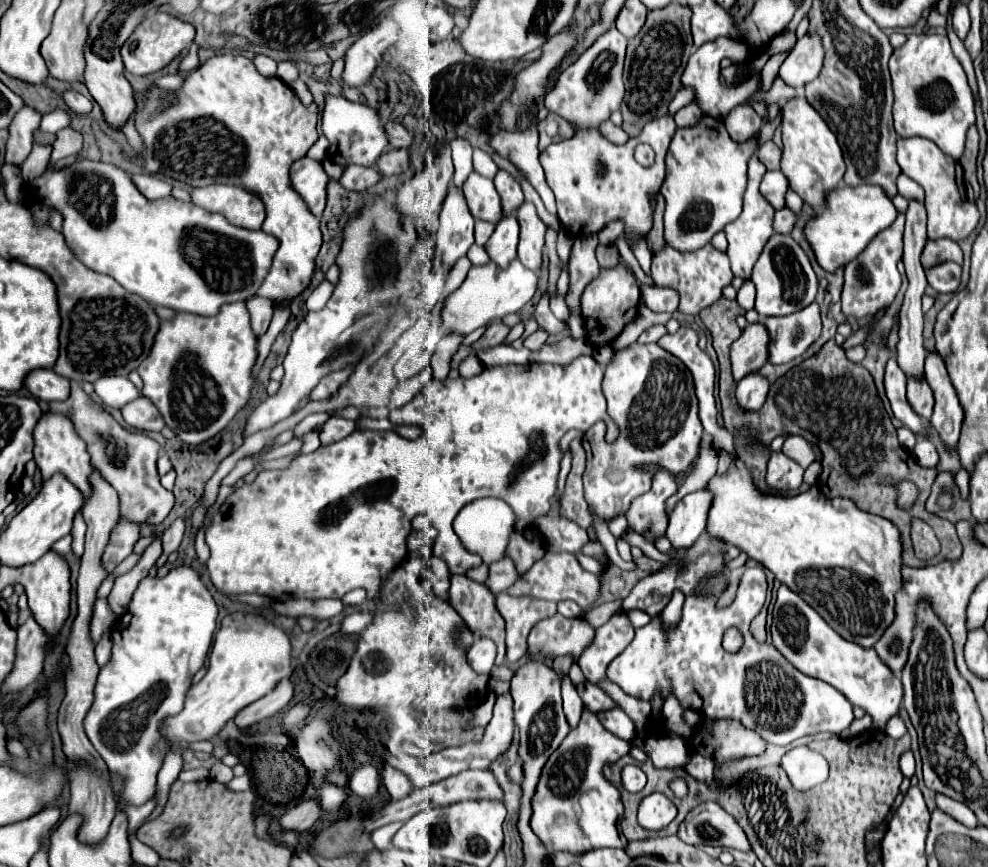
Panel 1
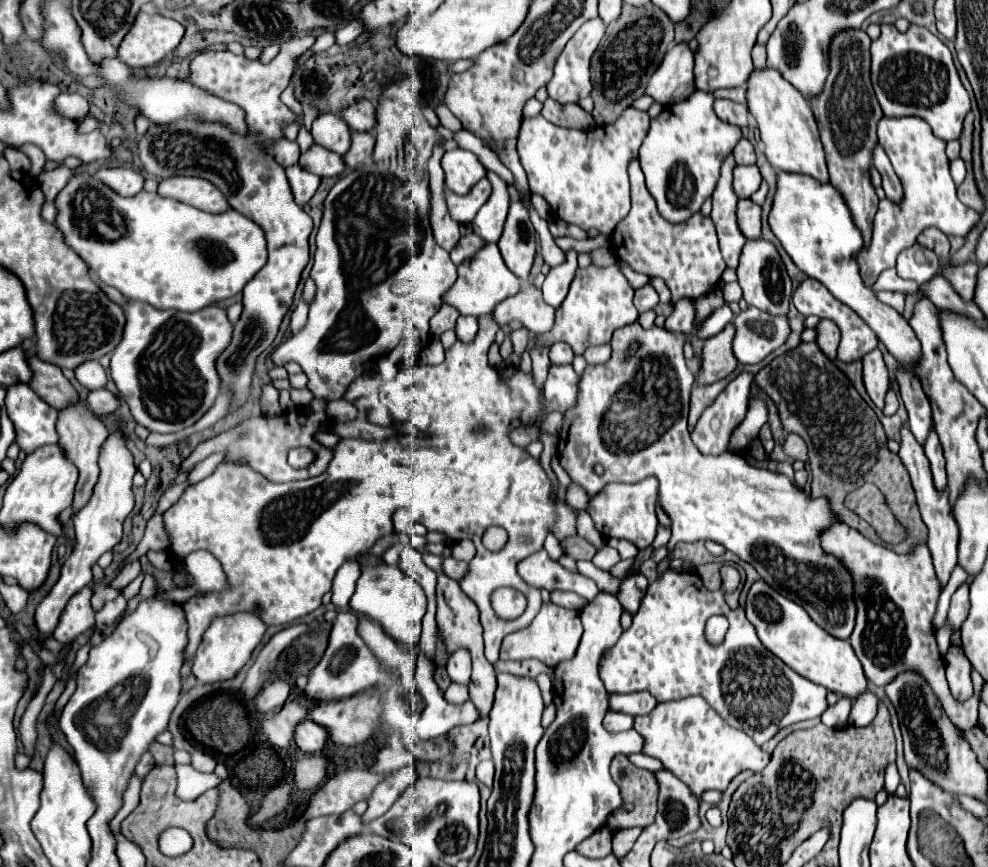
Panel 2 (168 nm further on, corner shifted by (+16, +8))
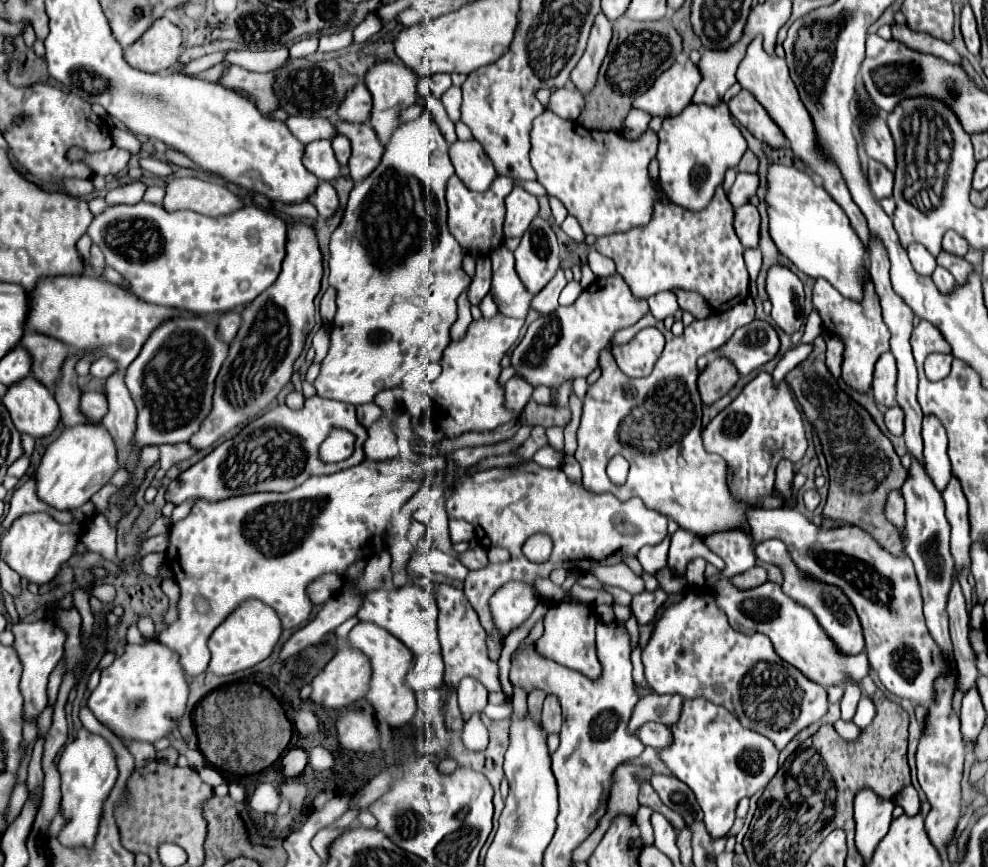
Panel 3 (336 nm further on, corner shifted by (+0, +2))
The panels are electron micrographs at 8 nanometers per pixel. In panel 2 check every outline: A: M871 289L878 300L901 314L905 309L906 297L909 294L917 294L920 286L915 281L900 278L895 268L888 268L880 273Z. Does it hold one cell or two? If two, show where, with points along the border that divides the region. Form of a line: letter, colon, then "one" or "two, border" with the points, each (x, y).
A: two, border (874, 293), (896, 290), (907, 295)

